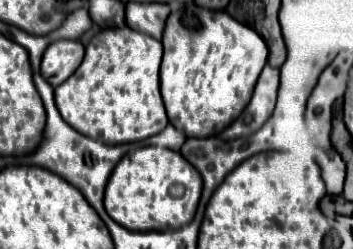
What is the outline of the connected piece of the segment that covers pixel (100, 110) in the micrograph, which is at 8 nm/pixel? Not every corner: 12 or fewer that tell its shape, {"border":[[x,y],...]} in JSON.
{"border":[[101,30],[55,88],[63,120],[105,144],[169,124],[163,44]]}

